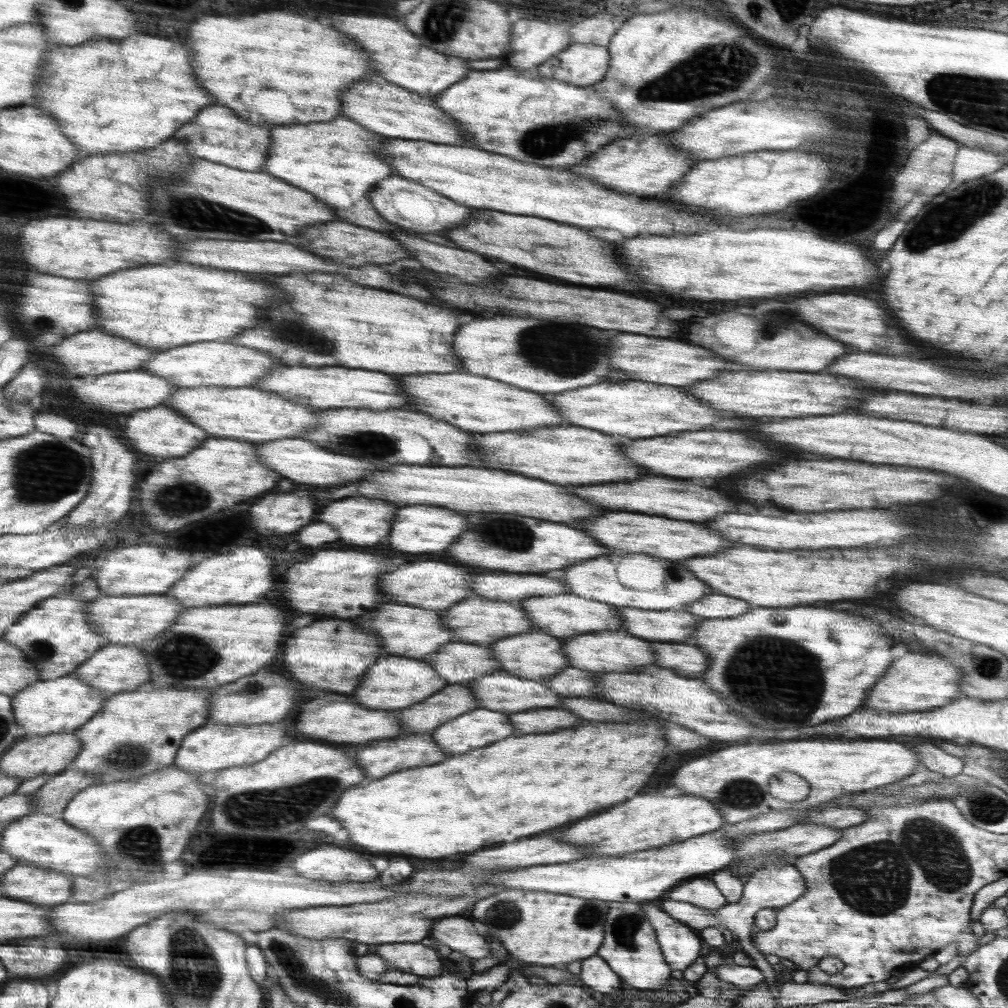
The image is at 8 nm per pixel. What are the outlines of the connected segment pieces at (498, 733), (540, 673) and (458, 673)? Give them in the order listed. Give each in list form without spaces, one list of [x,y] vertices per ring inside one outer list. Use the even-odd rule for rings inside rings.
[[[478,708],[466,716],[458,716],[458,720],[450,720],[450,724],[442,724],[432,736],[448,754],[464,754],[508,736],[520,736],[520,732],[512,728],[506,714]]]
[[[544,632],[510,636],[506,640],[500,640],[492,648],[494,648],[494,656],[498,656],[498,660],[502,660],[502,670],[506,670],[510,674],[516,674],[516,676],[532,678],[532,680],[554,676],[554,674],[558,674],[558,672],[562,672],[564,668],[570,666],[562,642],[554,636],[550,636],[550,634],[544,634]],[[556,644],[560,644],[560,646],[556,648]]]
[[[466,642],[446,644],[442,652],[430,656],[430,664],[434,664],[434,668],[442,672],[442,678],[450,680],[450,684],[482,678],[500,670],[500,662],[494,660],[490,648]]]

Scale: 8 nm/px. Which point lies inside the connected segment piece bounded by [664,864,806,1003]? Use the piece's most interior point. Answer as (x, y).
(772, 887)

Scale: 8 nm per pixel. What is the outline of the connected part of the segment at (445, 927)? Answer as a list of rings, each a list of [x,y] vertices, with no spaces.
[[[450,916],[448,918],[436,918],[434,926],[434,940],[440,940],[452,948],[462,952],[470,958],[488,958],[490,956],[490,944],[482,934],[476,930],[478,926],[470,922],[468,916]]]

